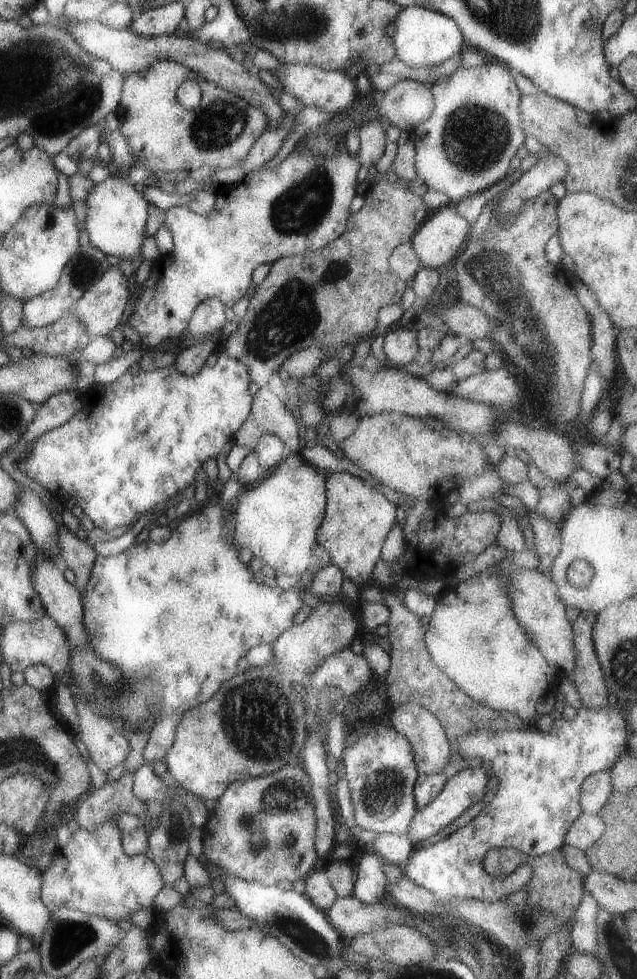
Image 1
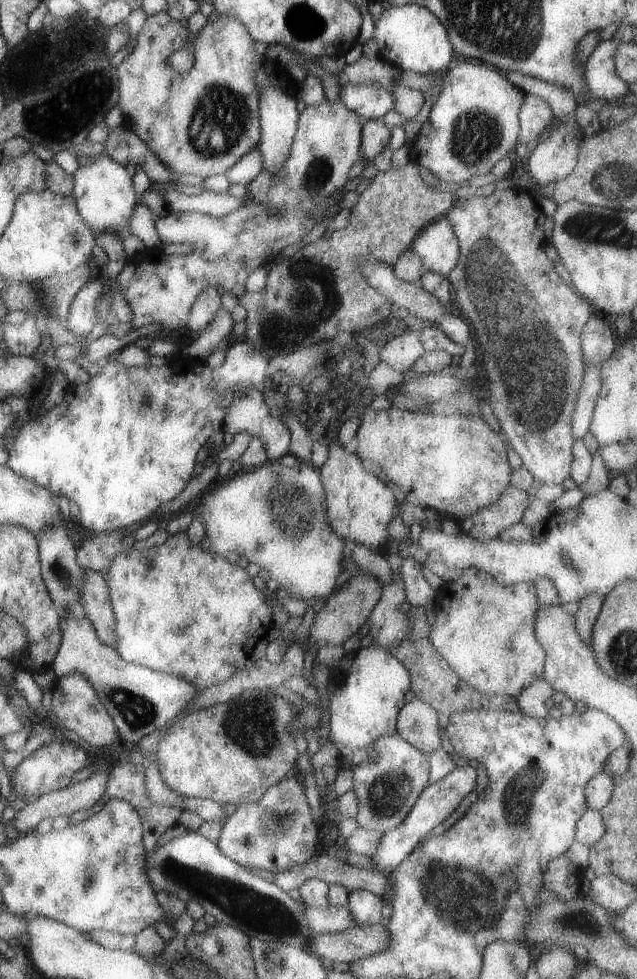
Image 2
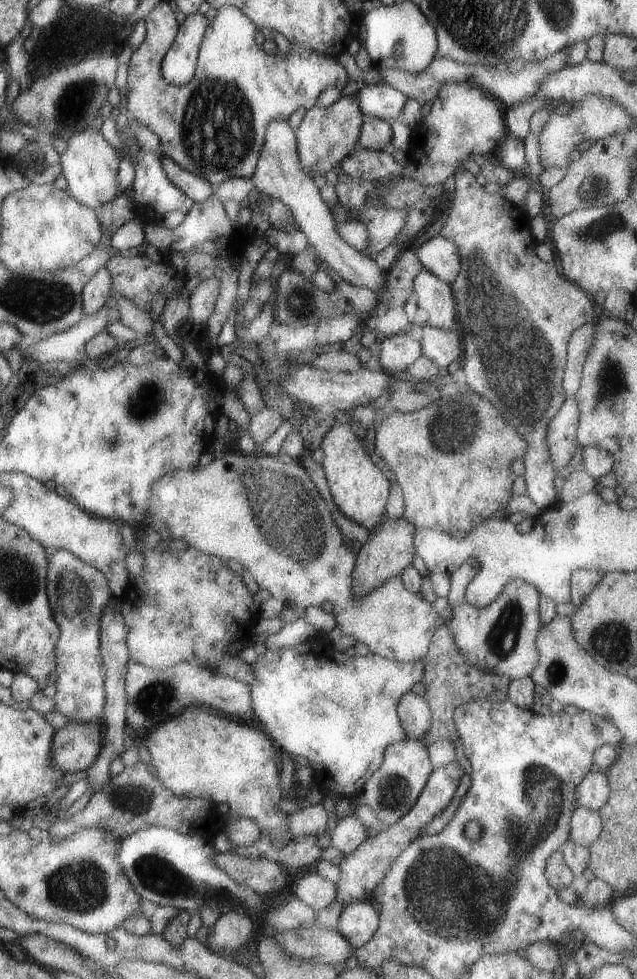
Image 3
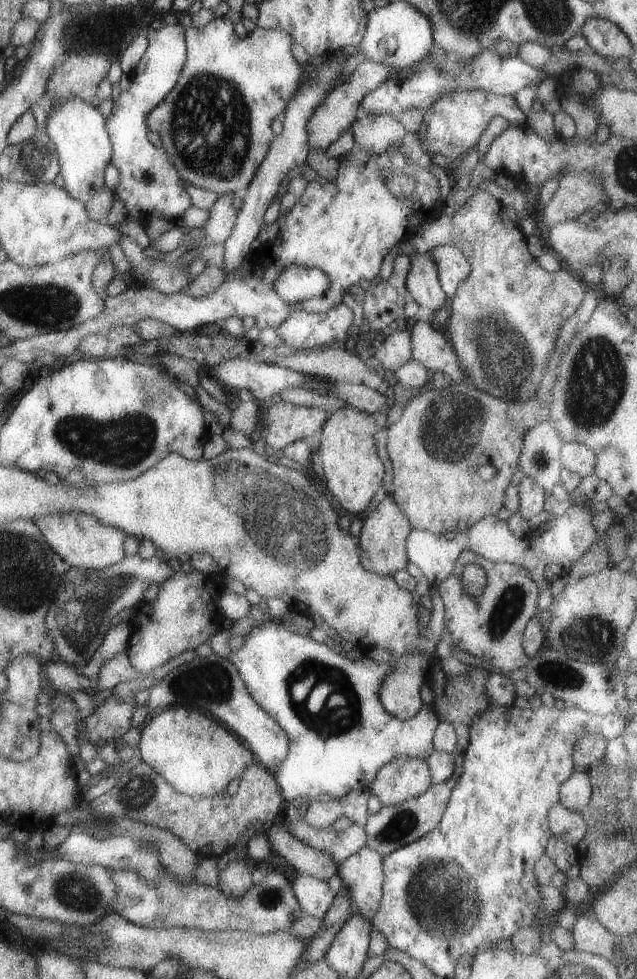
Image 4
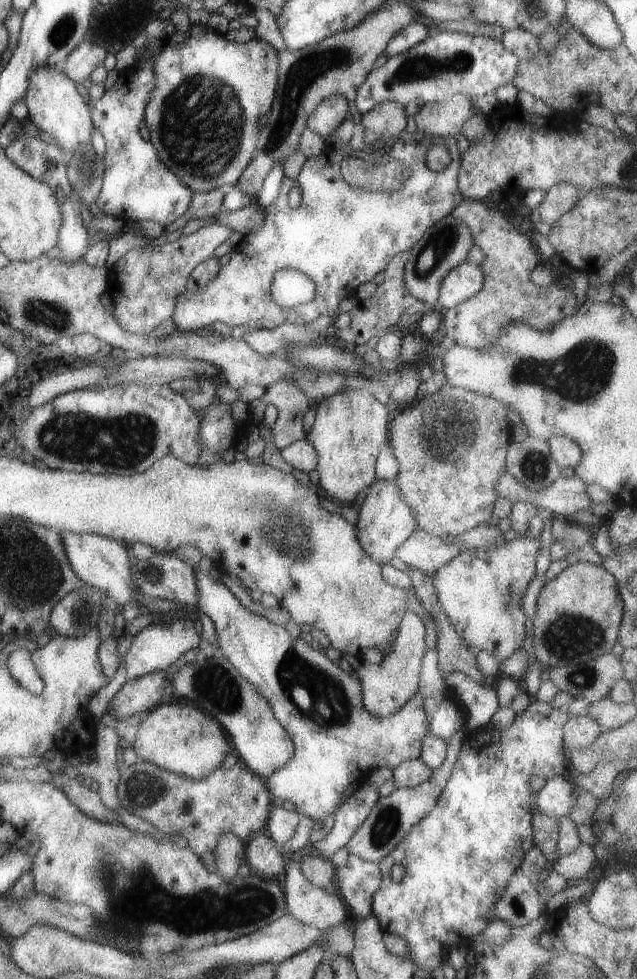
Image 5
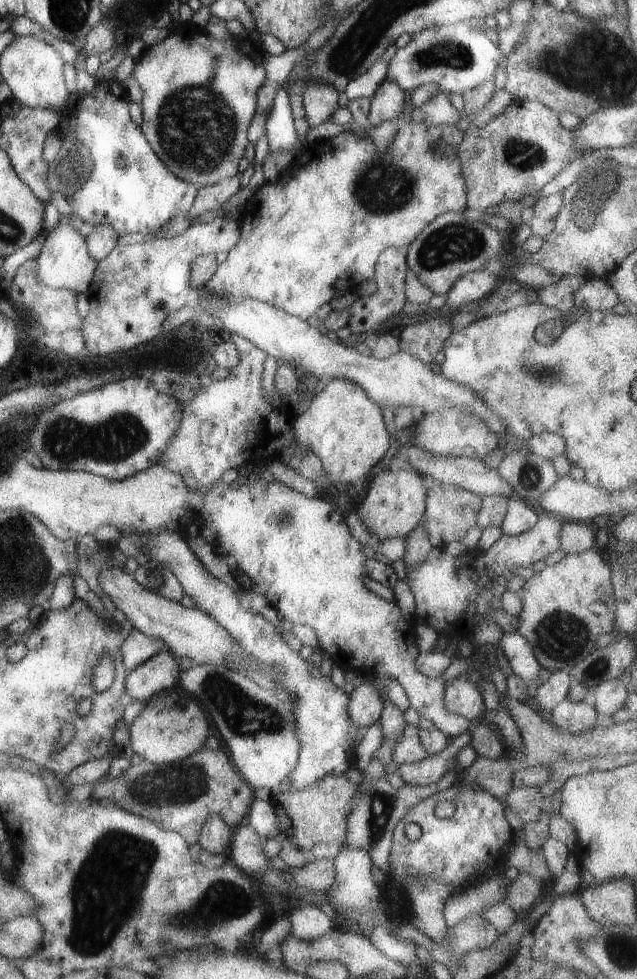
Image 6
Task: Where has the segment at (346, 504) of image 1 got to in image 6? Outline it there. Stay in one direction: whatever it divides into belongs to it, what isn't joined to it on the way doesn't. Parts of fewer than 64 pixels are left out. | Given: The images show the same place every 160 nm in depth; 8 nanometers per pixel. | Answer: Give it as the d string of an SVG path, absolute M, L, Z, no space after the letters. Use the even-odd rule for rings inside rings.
M327 379L324 388L316 394L304 412L294 420L292 431L294 438L310 449L321 463L326 480L333 485L354 484L361 478L368 479L368 473L387 452L389 433L381 417L380 406L369 400L369 397L353 382L345 379Z

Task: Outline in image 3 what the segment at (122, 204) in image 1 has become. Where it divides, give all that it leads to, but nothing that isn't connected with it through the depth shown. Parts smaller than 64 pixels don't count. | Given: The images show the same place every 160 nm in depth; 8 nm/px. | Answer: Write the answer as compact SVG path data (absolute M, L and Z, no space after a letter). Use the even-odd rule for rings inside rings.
M89 125L74 133L65 142L65 152L61 154L59 162L61 176L67 182L65 190L73 197L73 200L81 206L95 210L101 204L119 196L115 176L120 160L116 150L105 141L99 130L94 130L94 126Z

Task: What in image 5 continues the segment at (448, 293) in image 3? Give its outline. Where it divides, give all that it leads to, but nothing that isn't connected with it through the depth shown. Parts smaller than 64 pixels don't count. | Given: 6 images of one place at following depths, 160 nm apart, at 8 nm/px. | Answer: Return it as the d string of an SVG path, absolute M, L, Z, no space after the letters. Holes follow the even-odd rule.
M452 215L437 220L431 228L427 228L421 237L413 242L408 251L408 258L404 265L403 282L406 293L423 303L423 313L438 308L438 290L447 272L455 270L459 264L467 262L469 248L472 245L469 228L459 222Z

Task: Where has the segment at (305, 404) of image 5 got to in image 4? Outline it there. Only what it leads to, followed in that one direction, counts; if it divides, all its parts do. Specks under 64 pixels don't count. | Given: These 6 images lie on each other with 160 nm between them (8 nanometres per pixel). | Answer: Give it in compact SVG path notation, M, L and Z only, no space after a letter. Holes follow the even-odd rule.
M285 401L264 405L259 414L258 431L265 428L264 444L282 449L286 444L318 432L327 414Z

